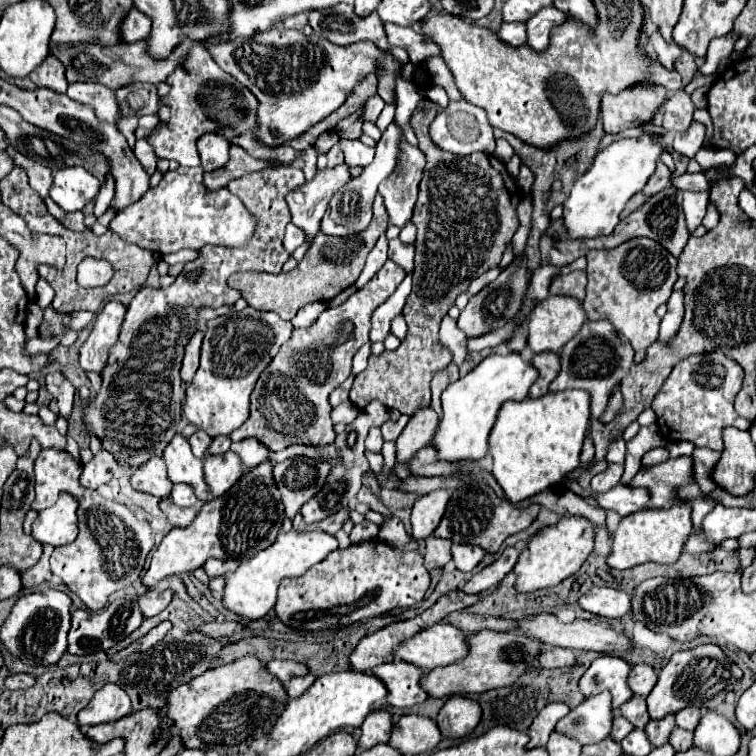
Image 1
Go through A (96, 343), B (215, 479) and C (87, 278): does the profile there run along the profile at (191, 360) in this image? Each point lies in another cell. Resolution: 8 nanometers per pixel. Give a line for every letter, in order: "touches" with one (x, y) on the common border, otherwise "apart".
A: apart
B: apart
C: apart

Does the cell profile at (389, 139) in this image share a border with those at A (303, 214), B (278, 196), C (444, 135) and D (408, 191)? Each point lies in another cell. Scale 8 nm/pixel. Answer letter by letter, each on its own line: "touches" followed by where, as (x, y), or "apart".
A: touches (329, 202)
B: apart
C: apart
D: touches (394, 167)

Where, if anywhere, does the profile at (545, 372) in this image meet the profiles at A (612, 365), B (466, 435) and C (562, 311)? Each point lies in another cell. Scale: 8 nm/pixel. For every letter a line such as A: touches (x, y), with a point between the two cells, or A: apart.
A: touches (558, 371)
B: touches (537, 374)
C: touches (544, 351)

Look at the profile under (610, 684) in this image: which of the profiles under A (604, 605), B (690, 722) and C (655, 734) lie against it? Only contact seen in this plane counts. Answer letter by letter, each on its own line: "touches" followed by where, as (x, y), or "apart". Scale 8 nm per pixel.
A: apart
B: apart
C: apart

